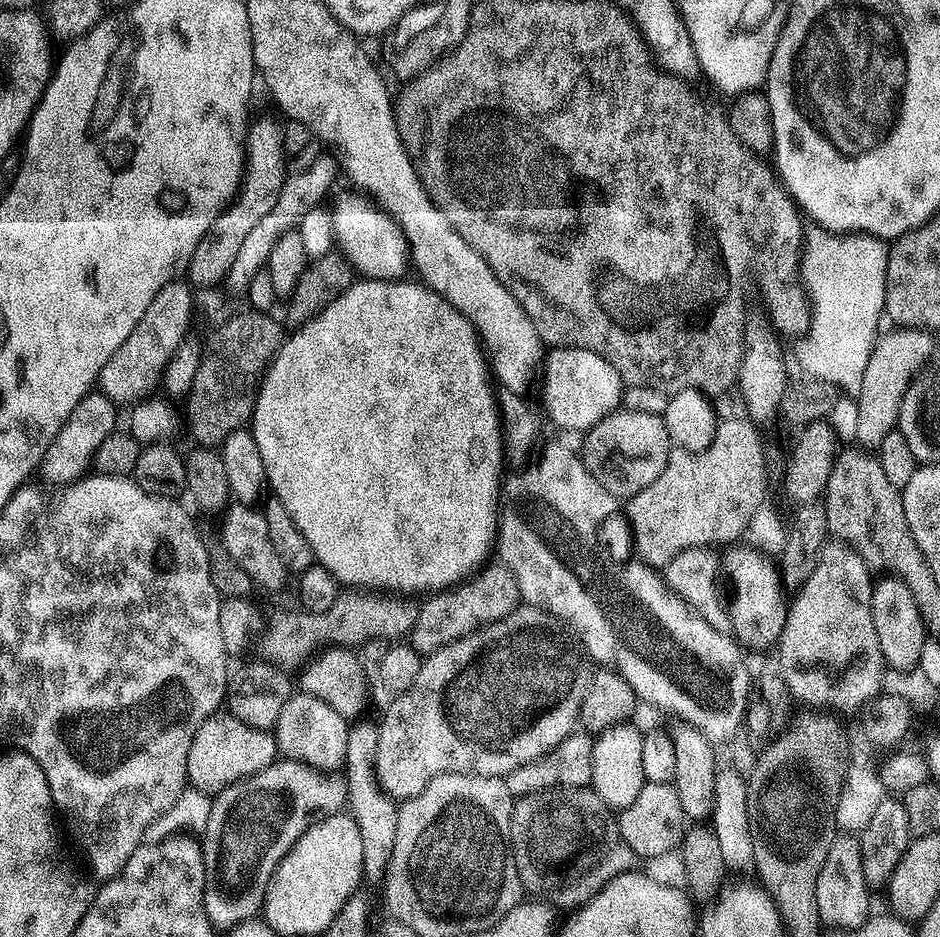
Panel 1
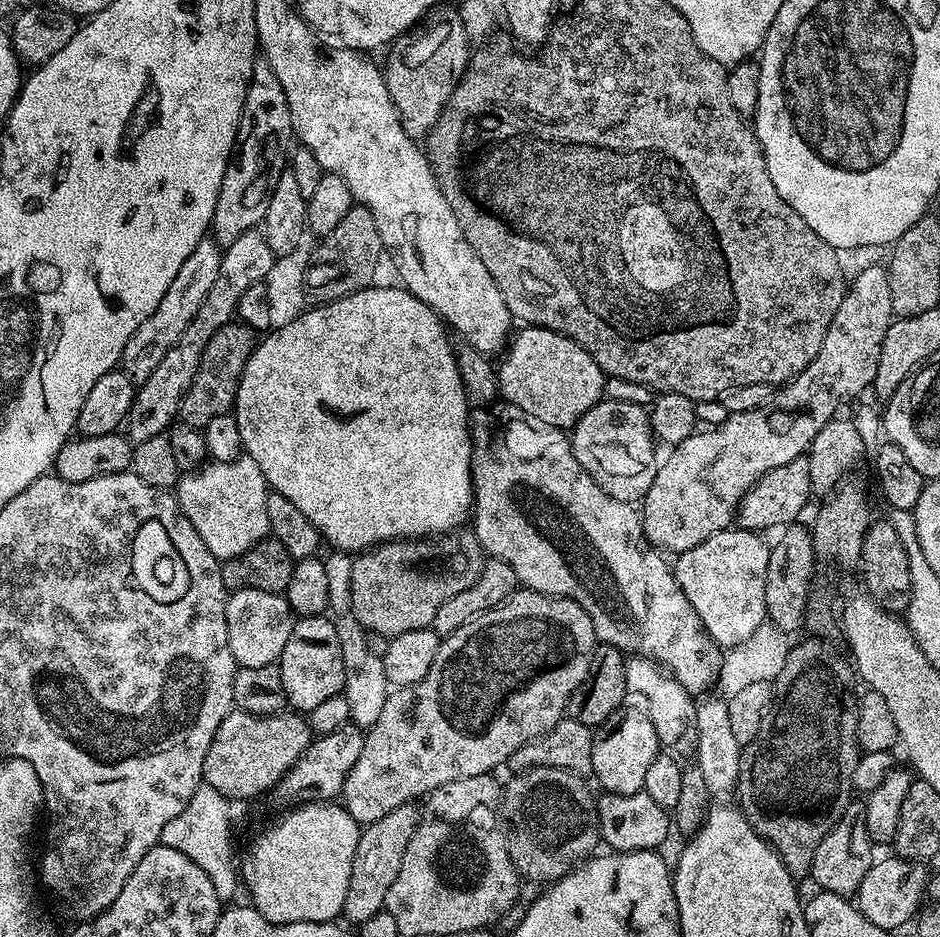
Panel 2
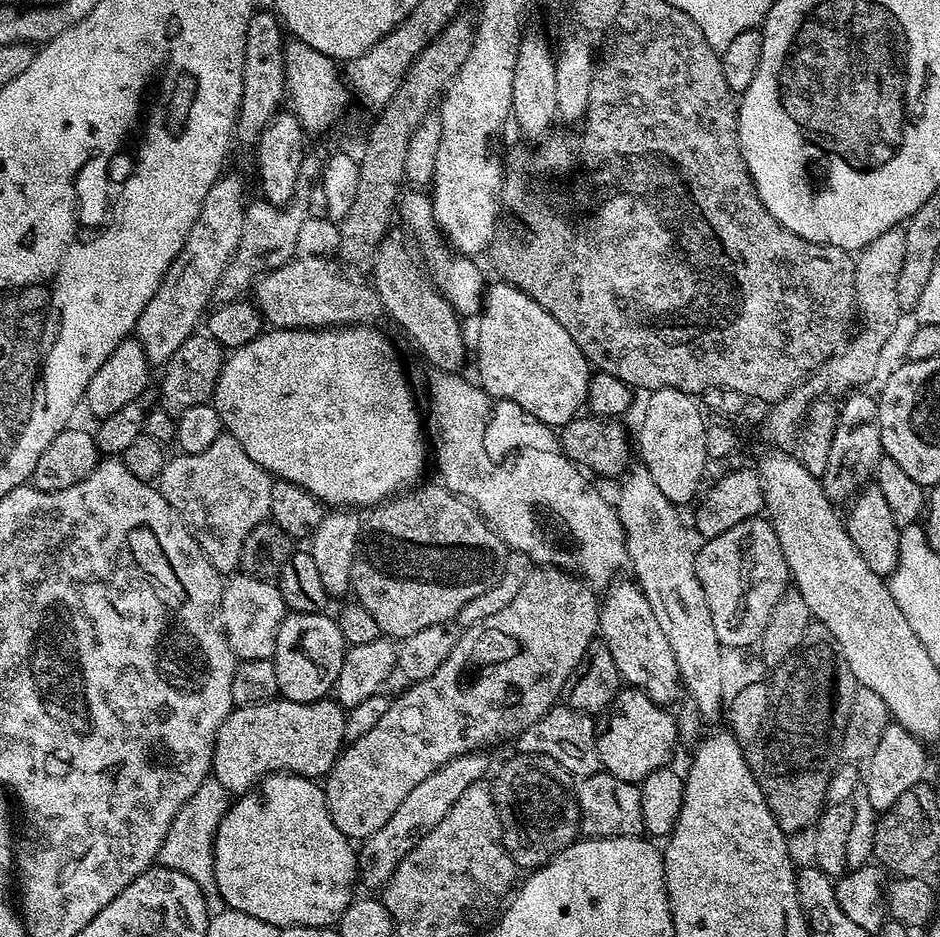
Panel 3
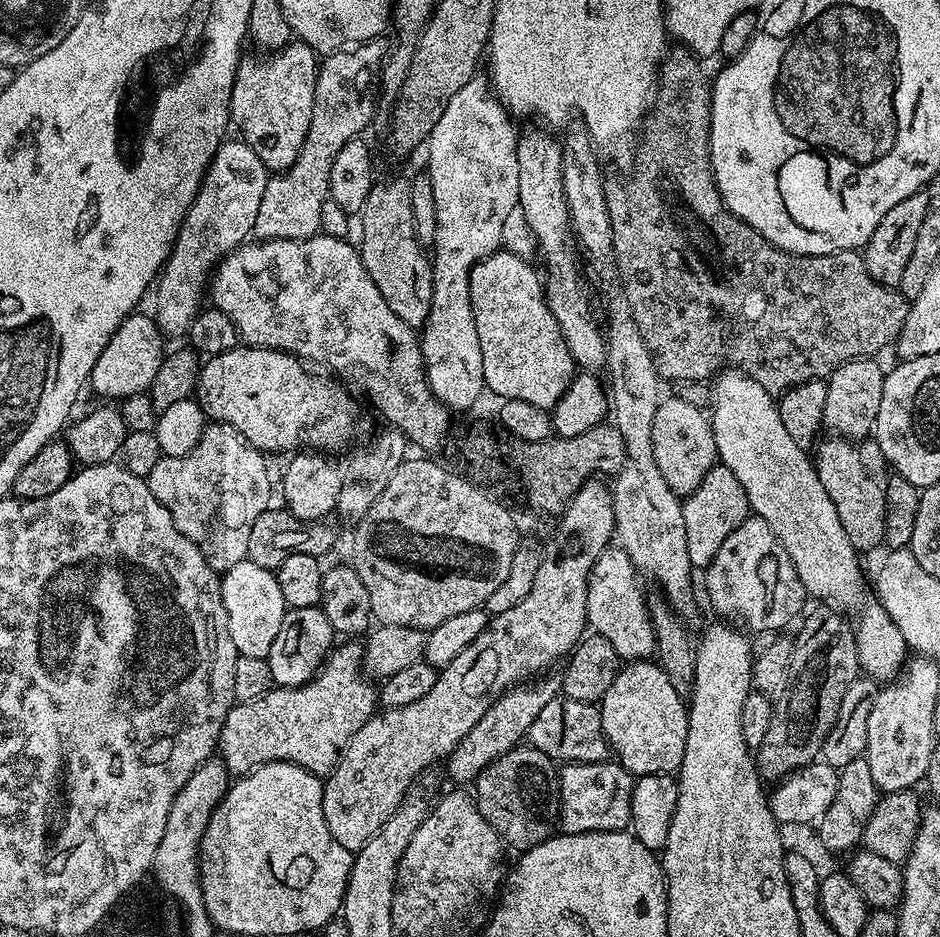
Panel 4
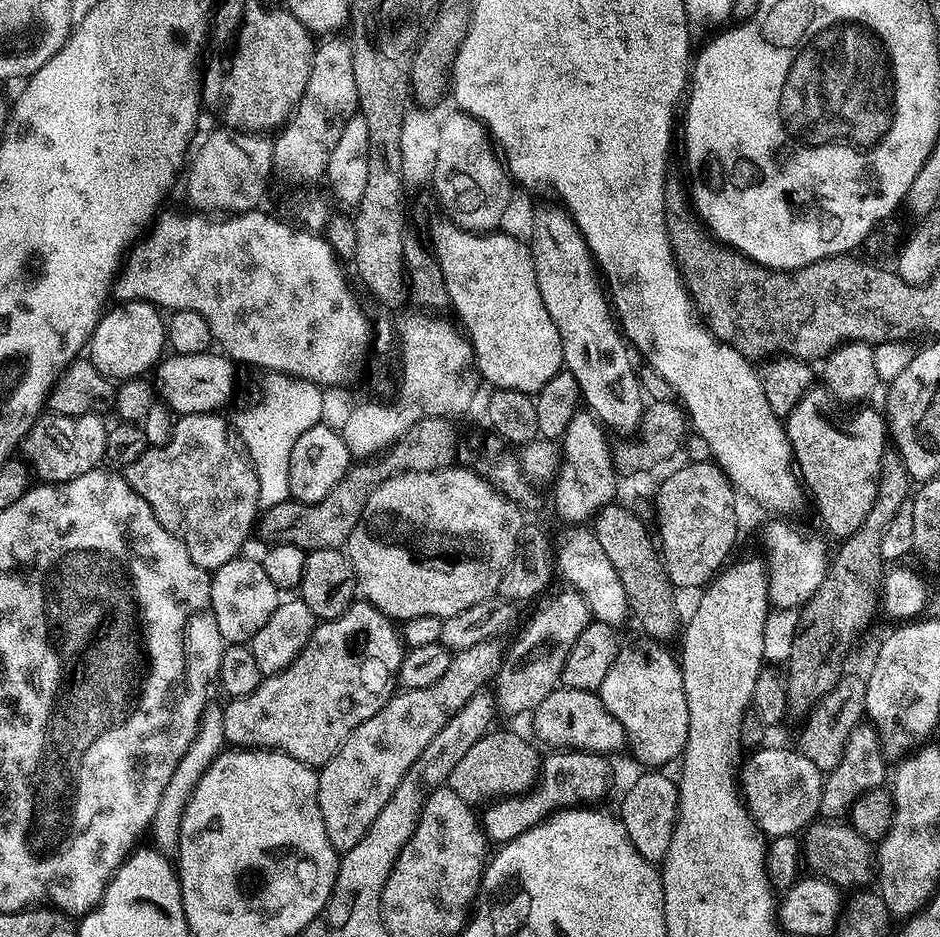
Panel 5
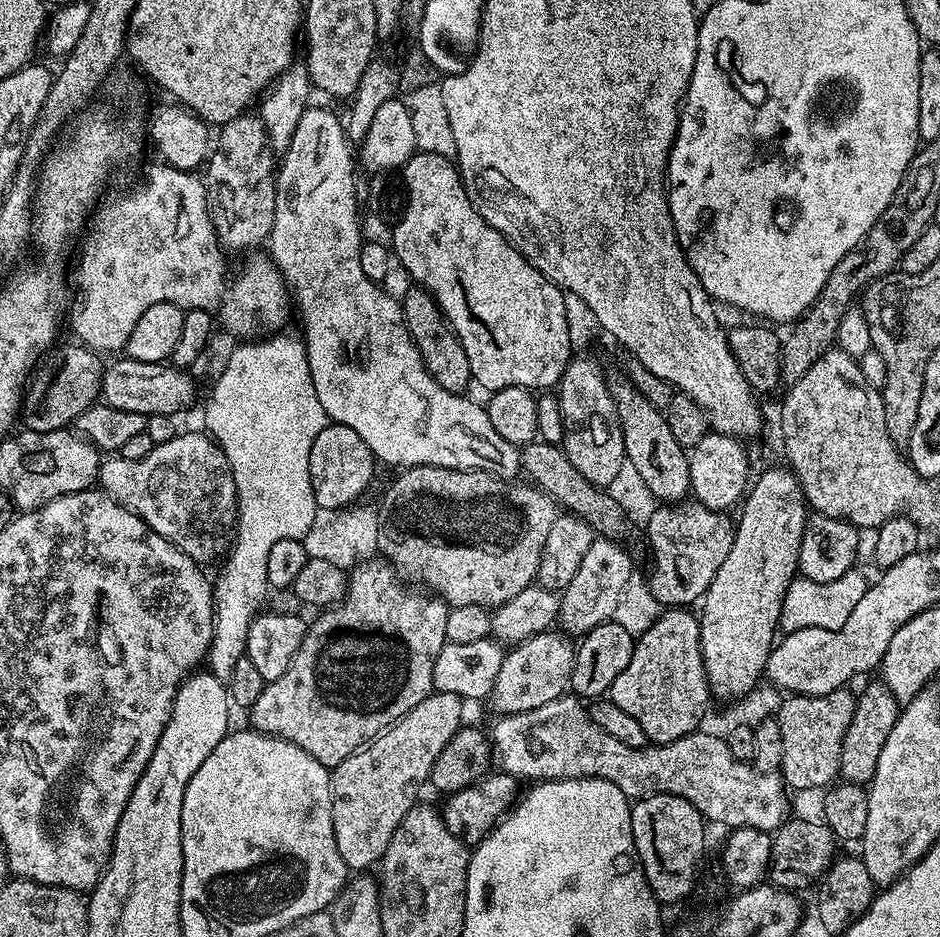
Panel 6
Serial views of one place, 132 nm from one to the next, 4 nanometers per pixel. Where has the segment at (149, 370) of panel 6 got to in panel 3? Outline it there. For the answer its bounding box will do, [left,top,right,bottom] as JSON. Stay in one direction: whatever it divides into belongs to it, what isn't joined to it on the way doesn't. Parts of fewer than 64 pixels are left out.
[210,326,430,510]

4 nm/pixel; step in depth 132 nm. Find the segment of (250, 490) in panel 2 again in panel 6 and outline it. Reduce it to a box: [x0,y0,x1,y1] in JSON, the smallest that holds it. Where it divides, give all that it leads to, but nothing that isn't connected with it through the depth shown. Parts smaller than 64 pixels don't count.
[98,431,238,566]

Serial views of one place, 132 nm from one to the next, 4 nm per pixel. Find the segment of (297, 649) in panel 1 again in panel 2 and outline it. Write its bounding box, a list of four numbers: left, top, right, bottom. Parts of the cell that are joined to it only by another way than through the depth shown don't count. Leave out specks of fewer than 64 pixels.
[350,531,486,638]

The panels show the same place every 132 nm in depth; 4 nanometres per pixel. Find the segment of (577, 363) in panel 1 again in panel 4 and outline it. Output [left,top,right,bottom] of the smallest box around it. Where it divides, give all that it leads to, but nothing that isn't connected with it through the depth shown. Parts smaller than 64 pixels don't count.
[470,250,578,410]

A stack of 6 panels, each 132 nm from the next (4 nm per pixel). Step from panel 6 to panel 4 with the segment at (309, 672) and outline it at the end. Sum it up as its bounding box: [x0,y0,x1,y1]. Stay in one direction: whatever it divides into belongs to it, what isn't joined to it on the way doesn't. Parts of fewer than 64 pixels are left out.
[218,643,378,778]

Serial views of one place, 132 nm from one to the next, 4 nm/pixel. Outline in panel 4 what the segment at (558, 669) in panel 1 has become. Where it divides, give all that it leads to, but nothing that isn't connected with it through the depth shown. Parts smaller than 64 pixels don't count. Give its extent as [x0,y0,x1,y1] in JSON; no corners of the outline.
[322,478,616,854]

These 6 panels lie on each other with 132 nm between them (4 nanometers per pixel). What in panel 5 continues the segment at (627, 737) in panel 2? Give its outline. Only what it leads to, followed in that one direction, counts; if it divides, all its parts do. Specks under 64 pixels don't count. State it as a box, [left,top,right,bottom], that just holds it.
[598,642,690,766]

